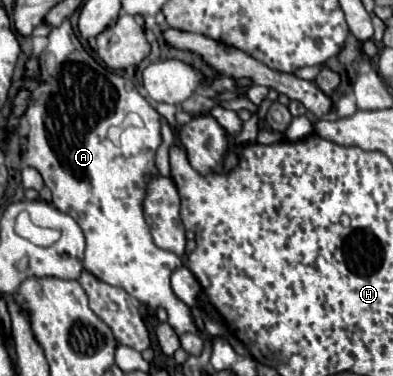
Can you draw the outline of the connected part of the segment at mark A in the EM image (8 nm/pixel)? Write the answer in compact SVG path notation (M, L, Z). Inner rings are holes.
M65 20L59 28L53 28L49 32L49 44L39 56L39 72L41 84L39 78L29 78L27 82L29 104L23 118L29 124L29 134L27 134L27 150L21 154L21 162L41 172L45 186L53 194L51 204L57 210L69 214L81 226L87 240L83 258L85 270L91 272L101 282L123 288L131 298L137 298L151 310L165 308L169 314L169 324L179 336L185 332L197 334L189 306L183 304L173 294L169 284L173 270L179 268L183 262L177 254L153 244L149 226L143 216L143 200L147 194L147 184L157 174L155 152L161 144L157 110L139 94L139 90L131 80L117 76L111 70L105 70L85 52L69 20ZM129 112L139 114L139 118L143 120L143 128L139 128L139 140L121 140L121 146L117 146L109 140L107 132L111 126L121 126L123 118Z

